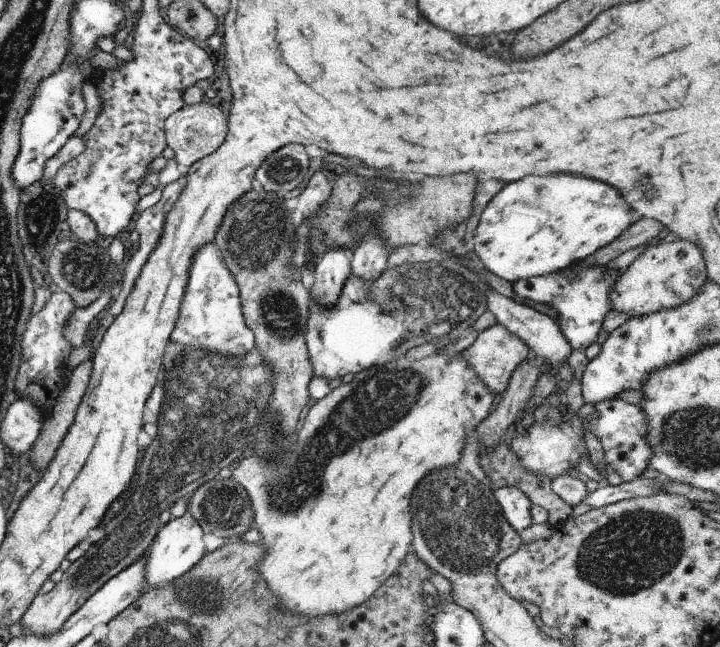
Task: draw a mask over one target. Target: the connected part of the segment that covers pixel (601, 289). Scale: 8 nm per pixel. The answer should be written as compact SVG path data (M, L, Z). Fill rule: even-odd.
M578 261L568 268L563 268L563 270L547 276L533 276L513 282L511 289L514 295L523 301L519 304L525 305L524 301L529 300L535 304L545 304L545 306L553 308L557 314L555 322L562 337L569 343L572 350L581 352L595 342L605 314L611 310L609 290L621 272L618 269L610 270L609 266L610 264L587 266Z

